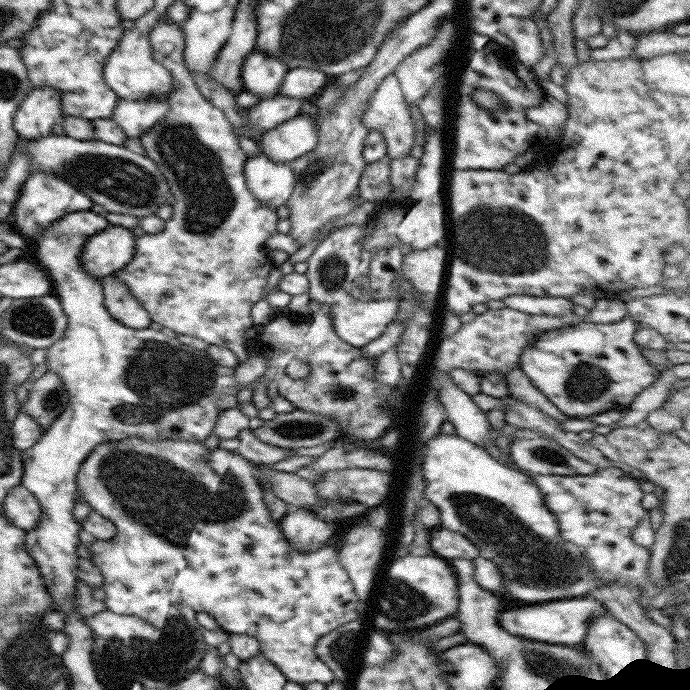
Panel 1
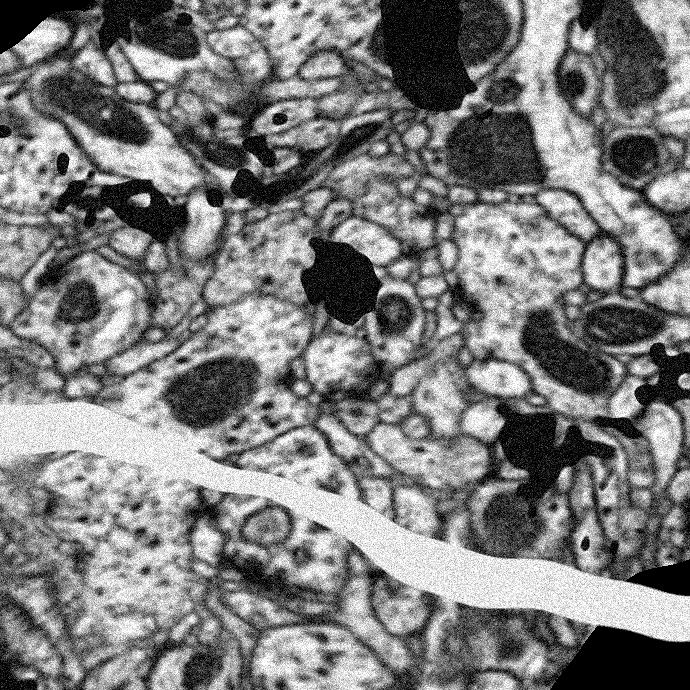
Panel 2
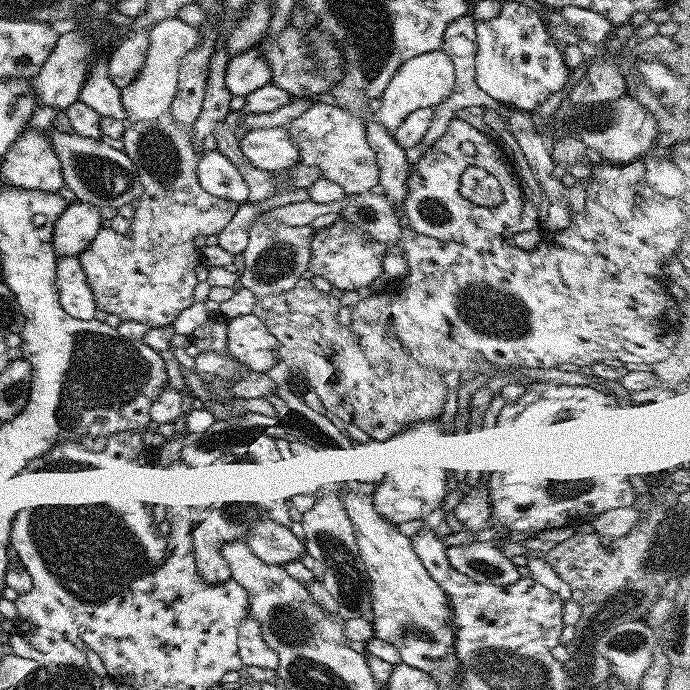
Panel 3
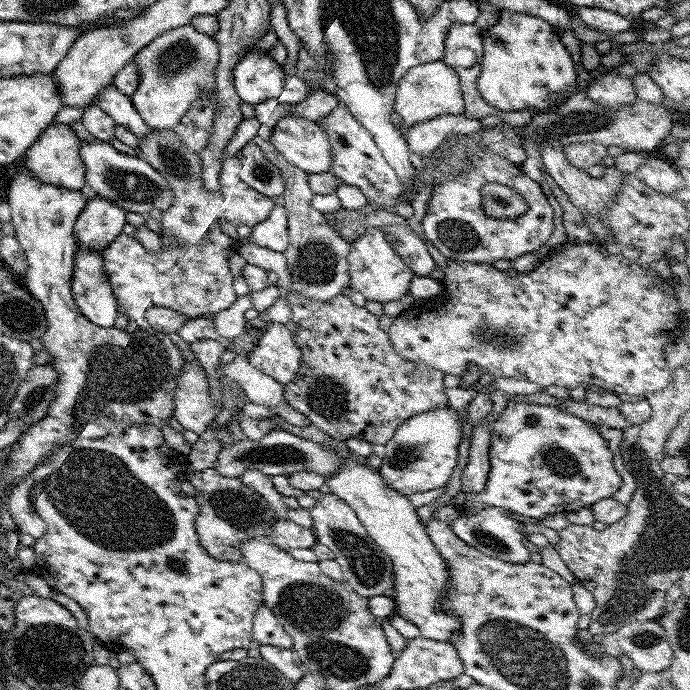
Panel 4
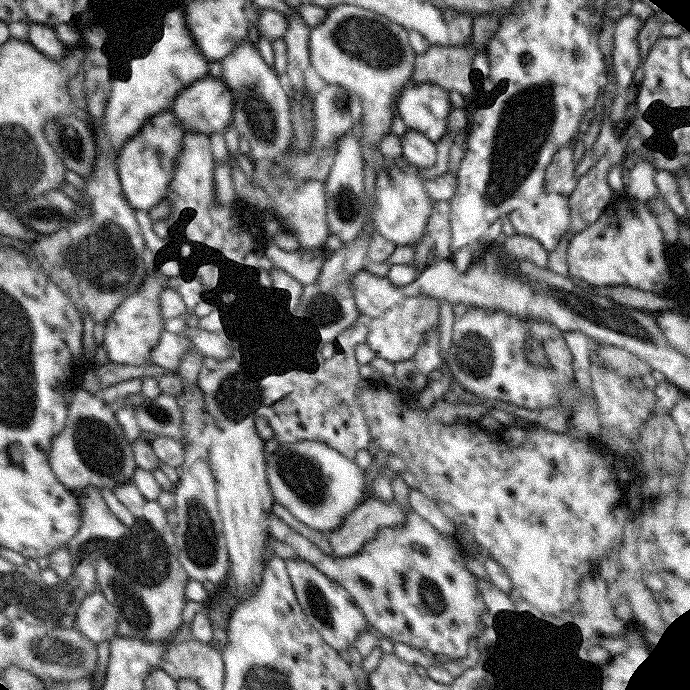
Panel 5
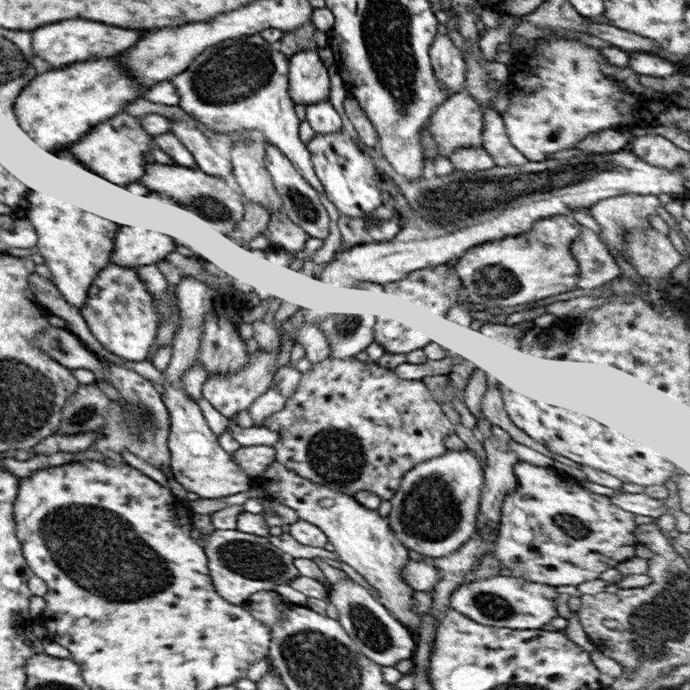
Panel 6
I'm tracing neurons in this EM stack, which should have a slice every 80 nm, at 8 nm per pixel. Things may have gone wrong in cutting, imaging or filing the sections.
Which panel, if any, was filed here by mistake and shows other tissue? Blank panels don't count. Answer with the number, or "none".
none

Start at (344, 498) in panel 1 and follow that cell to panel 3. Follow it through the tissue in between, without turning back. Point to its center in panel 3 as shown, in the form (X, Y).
(276, 544)

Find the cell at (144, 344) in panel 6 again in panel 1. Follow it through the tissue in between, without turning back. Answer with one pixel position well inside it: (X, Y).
(124, 309)

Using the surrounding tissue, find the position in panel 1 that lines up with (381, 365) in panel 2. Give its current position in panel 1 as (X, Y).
(364, 222)

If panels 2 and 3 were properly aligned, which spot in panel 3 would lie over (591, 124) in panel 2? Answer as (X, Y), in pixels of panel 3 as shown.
(14, 357)

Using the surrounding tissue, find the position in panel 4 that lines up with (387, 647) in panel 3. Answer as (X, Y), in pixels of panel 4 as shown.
(404, 621)

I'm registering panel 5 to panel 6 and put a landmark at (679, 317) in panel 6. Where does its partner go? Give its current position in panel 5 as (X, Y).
(615, 497)

